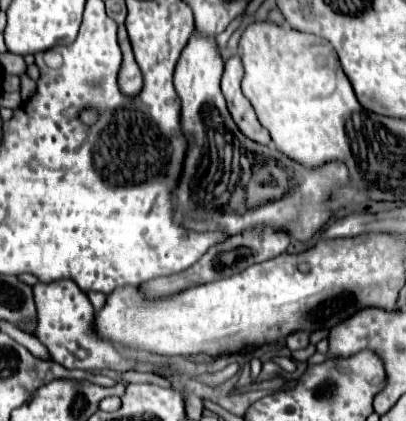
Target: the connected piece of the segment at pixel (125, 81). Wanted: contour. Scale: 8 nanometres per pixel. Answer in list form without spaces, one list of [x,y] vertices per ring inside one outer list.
[[[119,25],[119,45],[123,55],[123,65],[119,71],[119,87],[125,95],[137,95],[141,91],[141,71],[133,57],[132,47],[125,31],[125,25]]]

